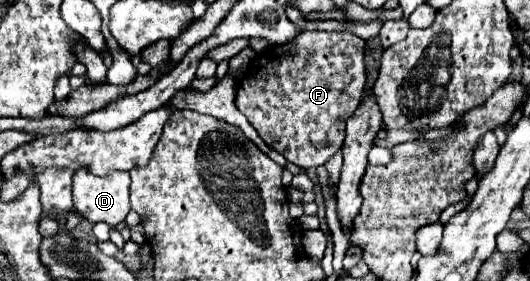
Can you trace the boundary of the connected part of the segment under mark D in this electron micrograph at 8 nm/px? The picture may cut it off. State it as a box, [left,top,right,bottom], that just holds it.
[73,168,131,228]

